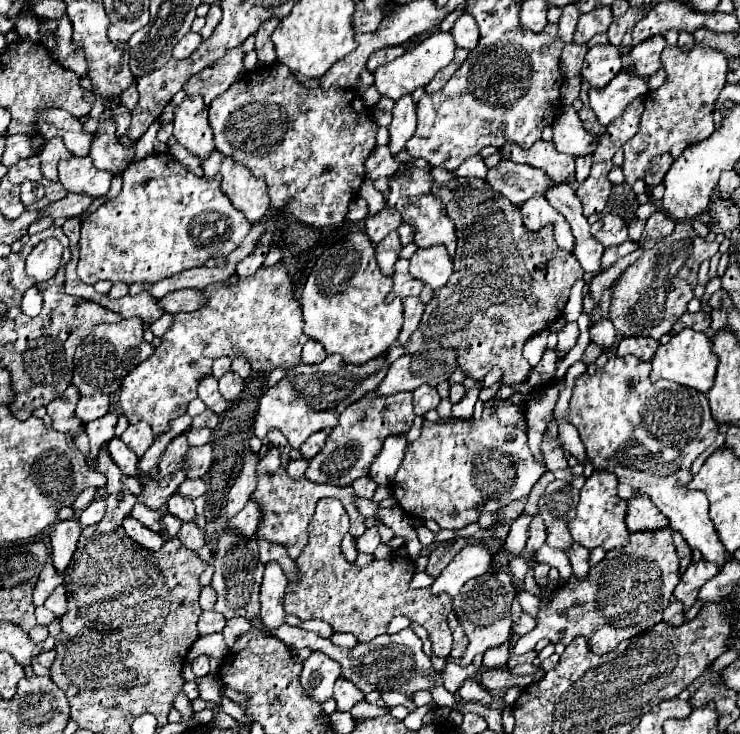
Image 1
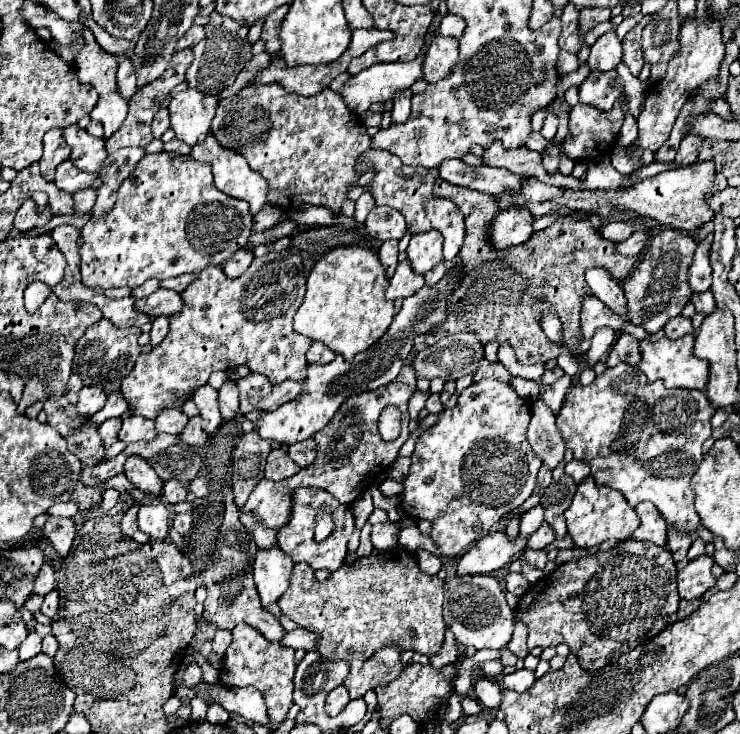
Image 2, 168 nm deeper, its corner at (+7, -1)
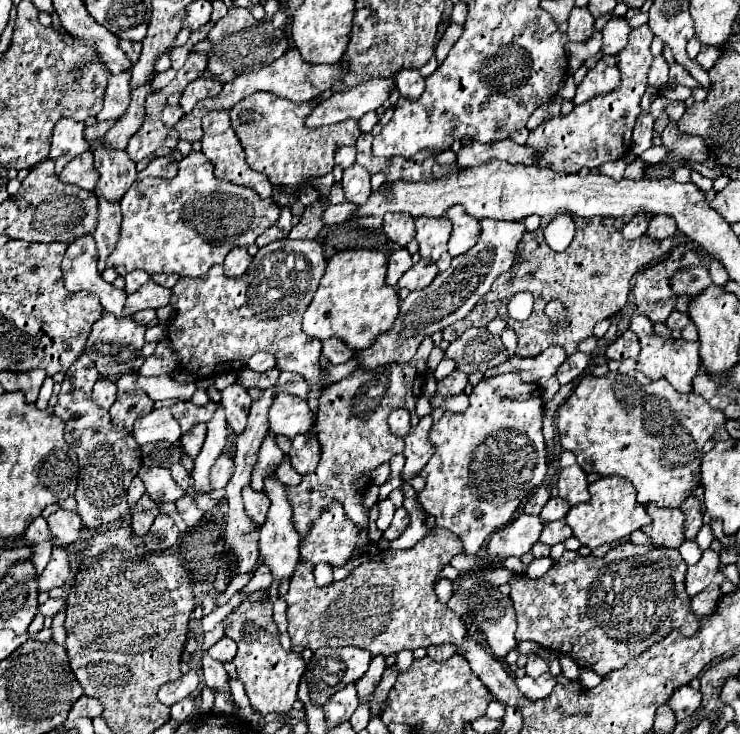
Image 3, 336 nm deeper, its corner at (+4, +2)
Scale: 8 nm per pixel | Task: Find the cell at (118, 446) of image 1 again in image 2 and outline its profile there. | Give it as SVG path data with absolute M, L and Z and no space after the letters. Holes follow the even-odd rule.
M136 455L128 457L128 461L124 465L124 473L140 491L152 493L152 495L162 495L164 481L154 473L154 469L142 457L136 457Z

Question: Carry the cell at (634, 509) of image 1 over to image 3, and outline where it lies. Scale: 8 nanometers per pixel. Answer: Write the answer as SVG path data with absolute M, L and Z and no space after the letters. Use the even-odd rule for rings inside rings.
M653 502L647 504L651 524L641 530L657 544L665 548L679 548L683 544L683 512L679 508L661 508Z

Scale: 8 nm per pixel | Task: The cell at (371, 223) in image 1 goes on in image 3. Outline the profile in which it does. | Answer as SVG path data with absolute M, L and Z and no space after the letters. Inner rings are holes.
M385 214L383 216L383 230L389 236L389 240L407 246L415 238L415 226L413 218L409 214Z

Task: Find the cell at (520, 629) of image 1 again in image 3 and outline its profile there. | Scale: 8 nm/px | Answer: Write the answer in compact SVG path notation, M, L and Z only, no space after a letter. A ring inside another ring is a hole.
M529 654L529 660L525 664L525 670L529 676L541 676L543 672L549 670L549 666L545 664L545 660L539 660L537 654Z

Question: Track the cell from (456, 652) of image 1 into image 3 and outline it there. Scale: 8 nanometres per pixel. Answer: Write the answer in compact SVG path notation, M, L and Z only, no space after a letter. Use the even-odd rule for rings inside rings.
M441 644L441 646L431 646L431 648L427 648L427 654L429 654L433 660L447 660L447 658L451 658L455 652L457 652L457 646L451 646L451 644Z

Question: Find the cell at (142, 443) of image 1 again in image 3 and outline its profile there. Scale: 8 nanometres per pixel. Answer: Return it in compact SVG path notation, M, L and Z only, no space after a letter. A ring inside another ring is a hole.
M159 408L135 422L133 436L139 442L139 446L149 442L159 442L159 440L177 442L181 438L181 428L167 408Z

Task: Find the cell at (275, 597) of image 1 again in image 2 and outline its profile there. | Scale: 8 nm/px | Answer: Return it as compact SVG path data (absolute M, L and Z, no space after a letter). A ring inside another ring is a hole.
M278 545L256 551L254 581L264 607L276 603L278 597L288 589L292 567L292 559Z

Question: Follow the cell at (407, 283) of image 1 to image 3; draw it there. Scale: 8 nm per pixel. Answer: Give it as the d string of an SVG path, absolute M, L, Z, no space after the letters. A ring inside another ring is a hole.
M425 260L417 262L411 266L411 270L407 270L399 282L397 282L397 288L407 288L411 292L419 290L419 288L425 288L433 282L433 278L437 276L437 266L435 264L427 264Z

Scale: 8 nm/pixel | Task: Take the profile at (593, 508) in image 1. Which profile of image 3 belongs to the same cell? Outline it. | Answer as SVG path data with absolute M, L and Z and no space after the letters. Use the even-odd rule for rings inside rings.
M607 476L593 484L589 484L591 500L585 504L579 504L577 508L571 508L567 514L567 524L573 530L573 536L587 548L597 548L605 542L615 542L625 536L629 536L633 530L639 530L651 518L645 514L645 506L637 504L635 500L635 488L629 482L623 482L619 476Z

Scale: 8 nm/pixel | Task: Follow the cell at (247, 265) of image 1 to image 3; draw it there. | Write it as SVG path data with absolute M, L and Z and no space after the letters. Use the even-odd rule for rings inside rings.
M235 248L235 250L231 250L231 254L227 254L227 258L223 262L223 270L227 276L235 278L235 276L241 276L249 268L249 262L251 262L251 256L249 256L247 248Z

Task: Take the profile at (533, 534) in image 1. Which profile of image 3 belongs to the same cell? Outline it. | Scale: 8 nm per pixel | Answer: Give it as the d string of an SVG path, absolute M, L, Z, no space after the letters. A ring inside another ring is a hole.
M555 520L555 522L545 524L539 540L545 542L547 546L555 546L555 544L559 544L559 542L565 542L565 540L571 538L571 536L573 536L573 532L571 532L571 528L567 526L567 522L565 522L565 520Z

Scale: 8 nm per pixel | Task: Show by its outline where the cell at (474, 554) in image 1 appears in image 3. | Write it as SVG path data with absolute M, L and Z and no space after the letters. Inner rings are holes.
M521 514L505 528L495 530L487 542L487 560L505 560L509 556L523 556L539 540L543 522L539 516Z

